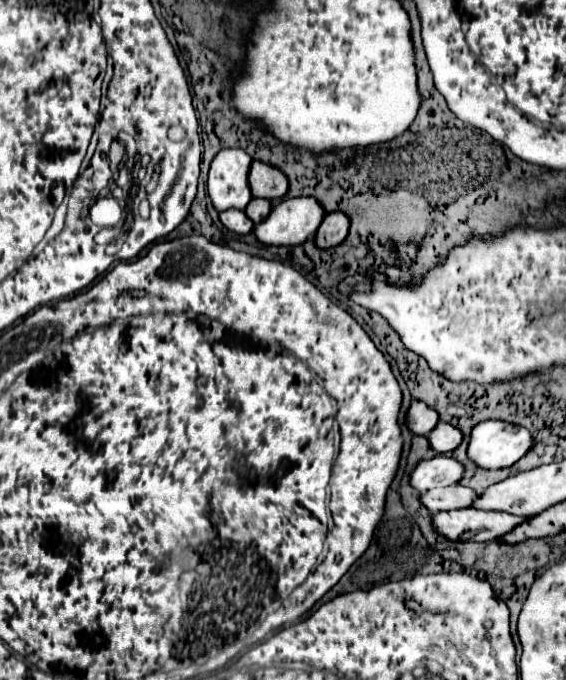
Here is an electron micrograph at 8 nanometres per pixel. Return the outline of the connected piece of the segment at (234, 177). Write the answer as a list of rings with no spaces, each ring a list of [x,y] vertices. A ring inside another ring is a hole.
[[[225,148],[213,158],[207,186],[209,196],[219,212],[229,208],[245,210],[251,202],[253,196],[247,180],[251,162],[253,158],[239,148]]]

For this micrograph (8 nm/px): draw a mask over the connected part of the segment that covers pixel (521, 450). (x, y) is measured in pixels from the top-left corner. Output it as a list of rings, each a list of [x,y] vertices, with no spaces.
[[[487,420],[469,436],[469,458],[481,468],[499,470],[519,462],[535,446],[535,438],[523,426]]]

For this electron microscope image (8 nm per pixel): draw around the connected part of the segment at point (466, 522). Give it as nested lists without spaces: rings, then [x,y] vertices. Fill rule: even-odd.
[[[449,510],[433,514],[435,528],[449,540],[461,542],[493,542],[503,534],[511,532],[517,524],[527,522],[527,518],[519,518],[507,512],[497,510]]]

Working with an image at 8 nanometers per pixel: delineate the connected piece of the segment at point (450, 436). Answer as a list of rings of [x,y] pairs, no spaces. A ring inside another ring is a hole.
[[[441,422],[427,438],[429,438],[429,442],[437,454],[453,452],[457,446],[461,446],[465,442],[463,432],[451,424],[445,424],[445,422]]]

